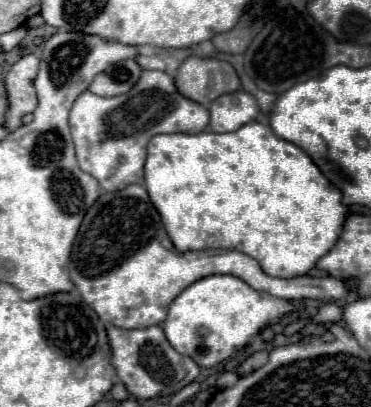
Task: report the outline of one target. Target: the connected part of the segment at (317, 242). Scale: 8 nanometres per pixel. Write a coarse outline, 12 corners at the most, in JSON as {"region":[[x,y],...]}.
{"region":[[256,121],[156,135],[144,181],[178,251],[306,275],[348,209]]}

